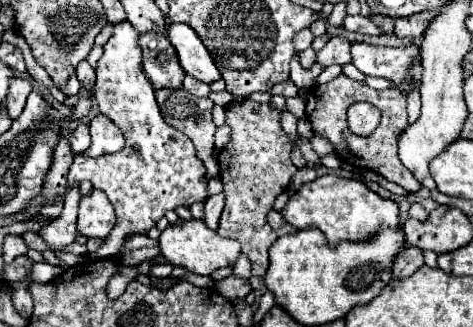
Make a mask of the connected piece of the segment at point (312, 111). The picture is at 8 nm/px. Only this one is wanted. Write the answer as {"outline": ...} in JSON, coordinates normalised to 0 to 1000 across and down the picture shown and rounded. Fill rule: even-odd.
{"outline":[[[719,223],[710,242],[702,242],[689,260],[664,260],[647,297],[647,358],[660,376],[660,401],[672,419],[685,419],[702,437],[710,474],[732,492],[744,498],[753,511],[778,511],[786,523],[795,523],[799,535],[816,541],[820,554],[854,572],[863,590],[879,590],[892,578],[888,554],[846,498],[841,468],[837,468],[837,437],[841,419],[850,413],[850,401],[867,382],[863,376],[863,346],[858,346],[858,291],[841,272],[820,272],[820,278],[799,278],[799,272],[782,272],[774,254],[748,248],[740,235],[732,235],[727,223]],[[748,309],[791,309],[791,321],[803,333],[808,346],[808,370],[795,388],[795,401],[778,419],[757,419],[748,413],[736,382],[732,382],[732,333],[748,315]]]}

